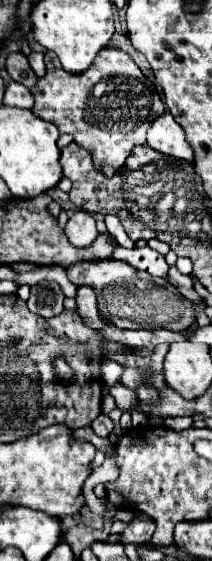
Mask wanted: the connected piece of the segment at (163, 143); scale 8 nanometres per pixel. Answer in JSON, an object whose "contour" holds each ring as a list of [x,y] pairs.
{"contour":[[[163,113],[153,121],[151,129],[147,131],[147,145],[175,159],[183,159],[183,161],[193,159],[193,149],[185,141],[185,133],[181,125],[169,113]]]}

